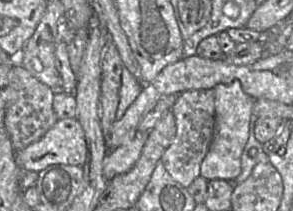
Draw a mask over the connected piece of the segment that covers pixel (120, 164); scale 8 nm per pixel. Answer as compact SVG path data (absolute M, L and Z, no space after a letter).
M139 133L127 145L110 148L103 161L103 174L107 181L129 171L138 161L148 133Z

